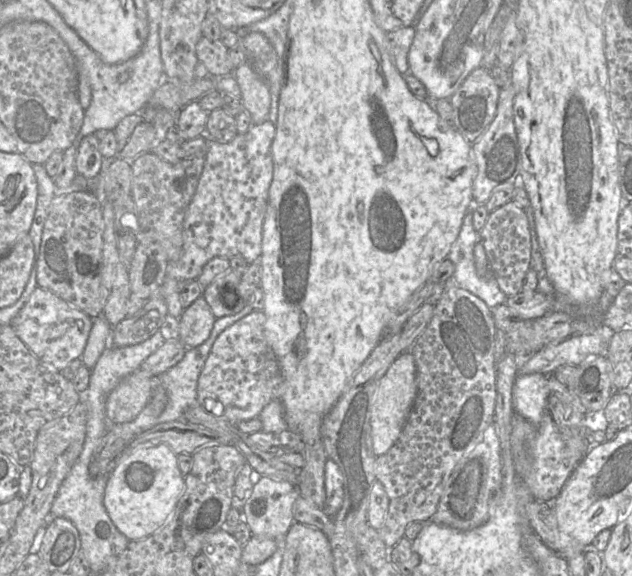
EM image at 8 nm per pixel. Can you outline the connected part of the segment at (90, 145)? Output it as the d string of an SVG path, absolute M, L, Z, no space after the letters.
M106 131L85 136L77 151L76 170L89 181L94 181L102 170L103 157L99 151L99 139Z

